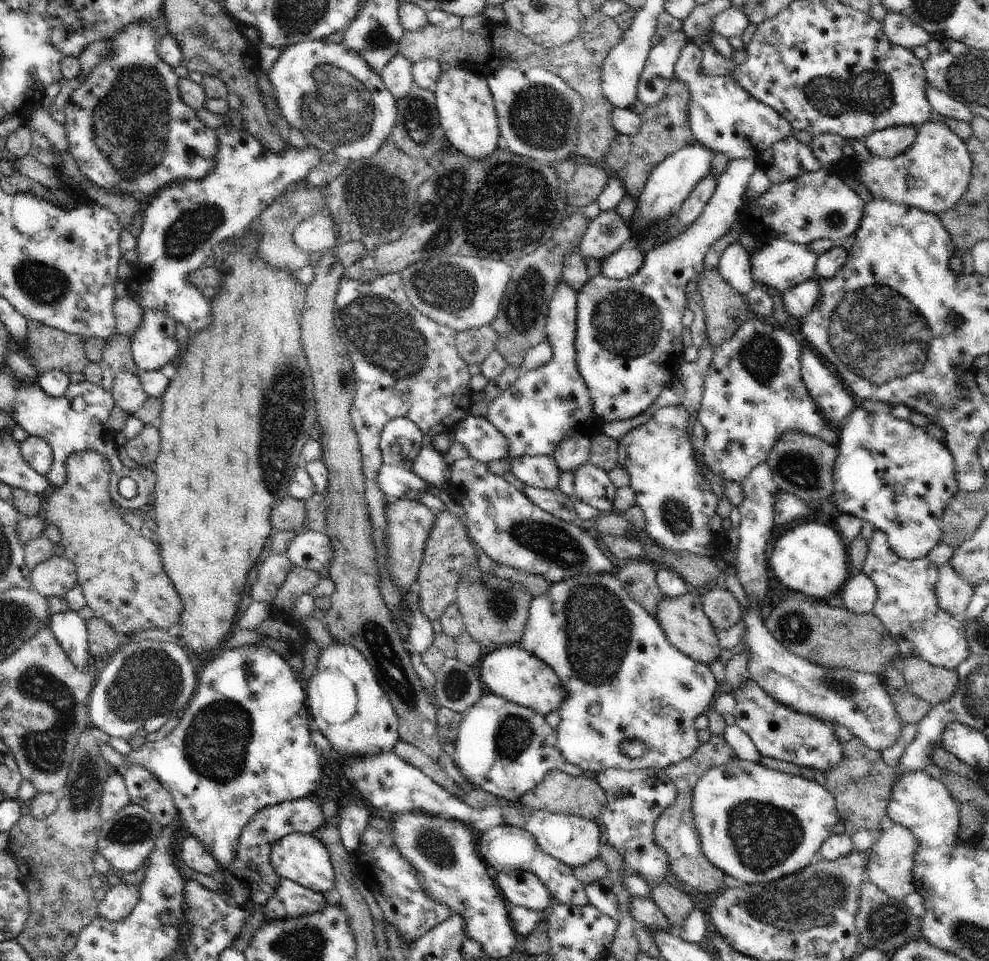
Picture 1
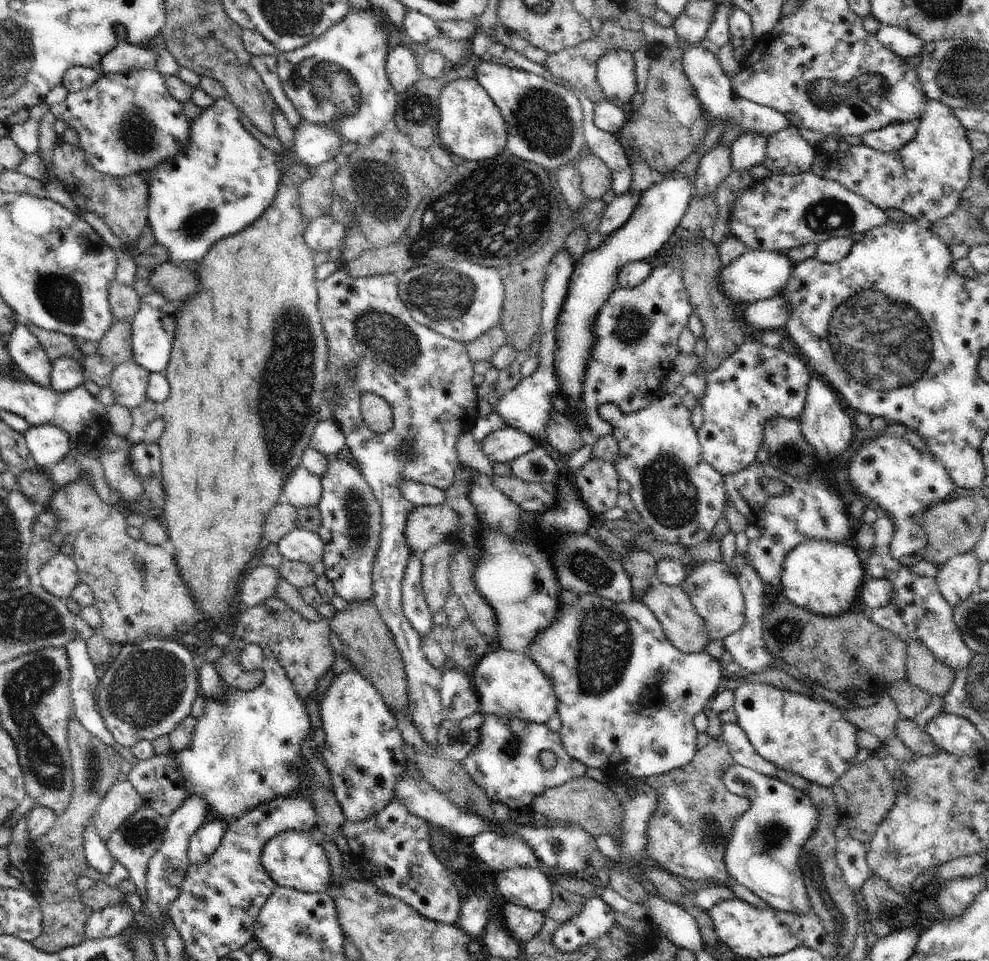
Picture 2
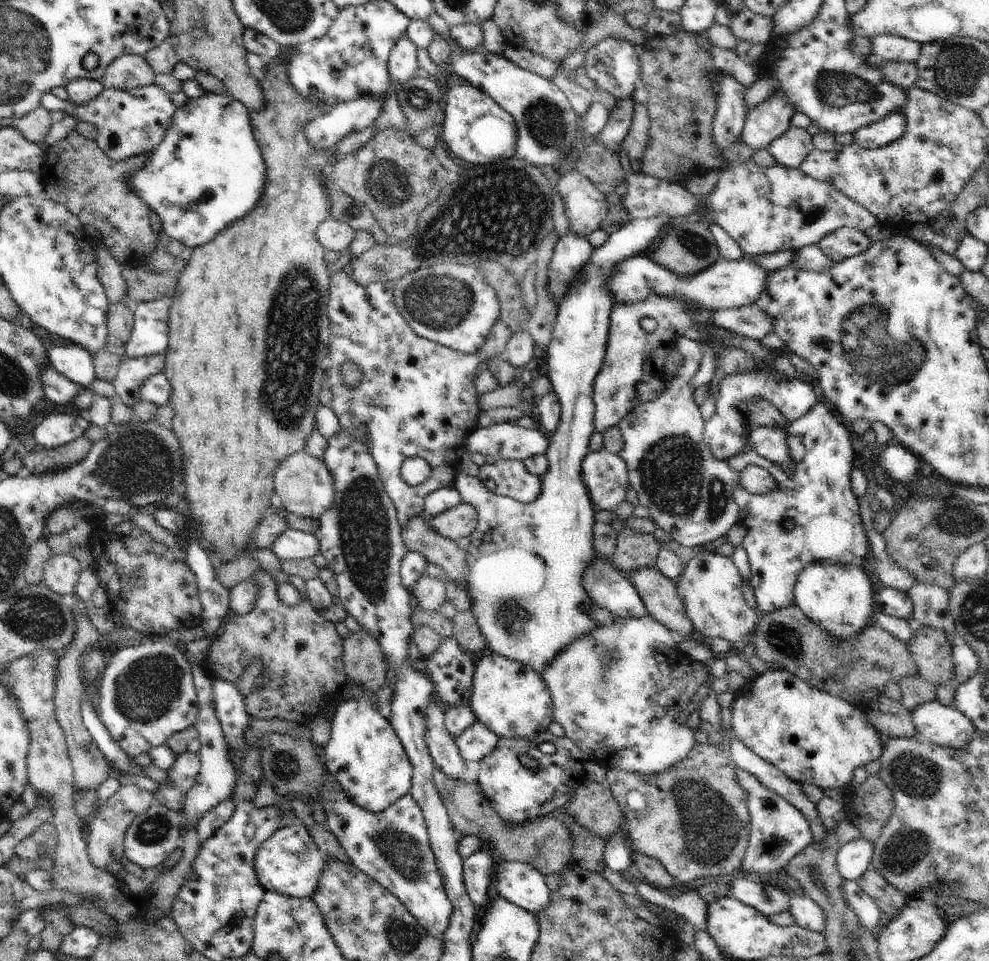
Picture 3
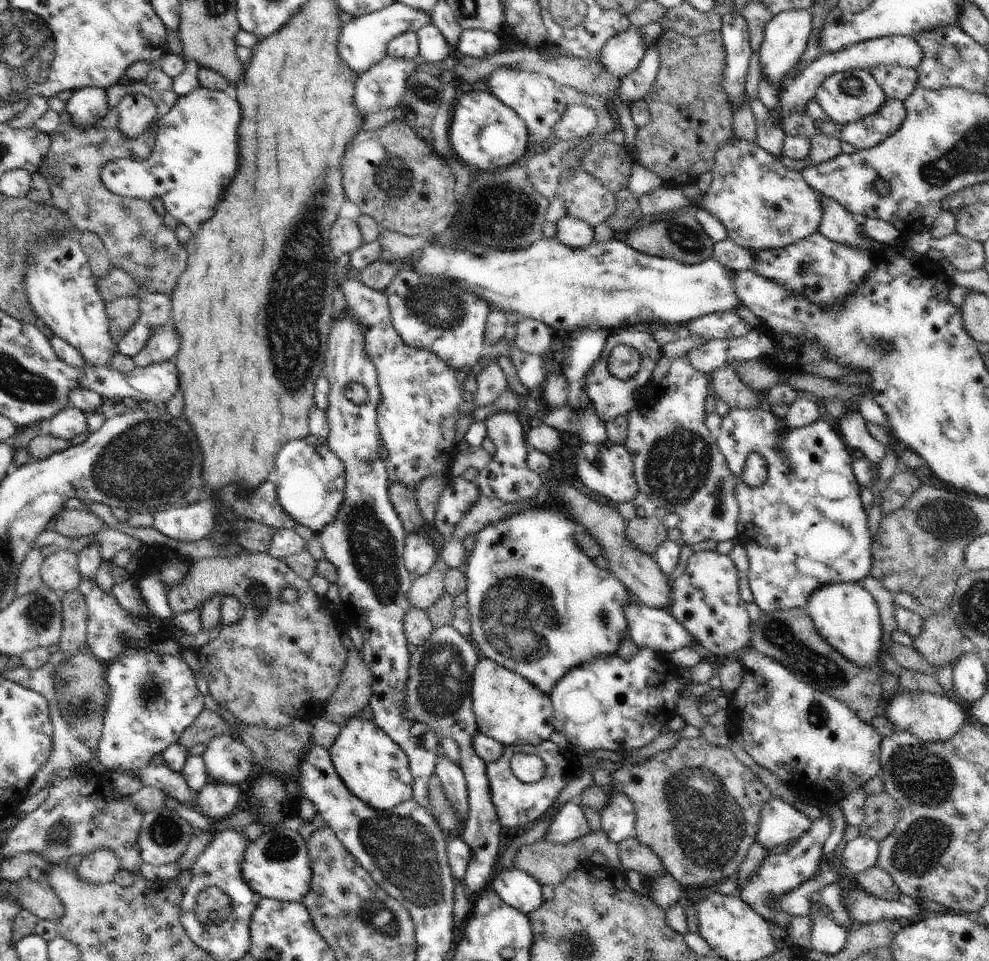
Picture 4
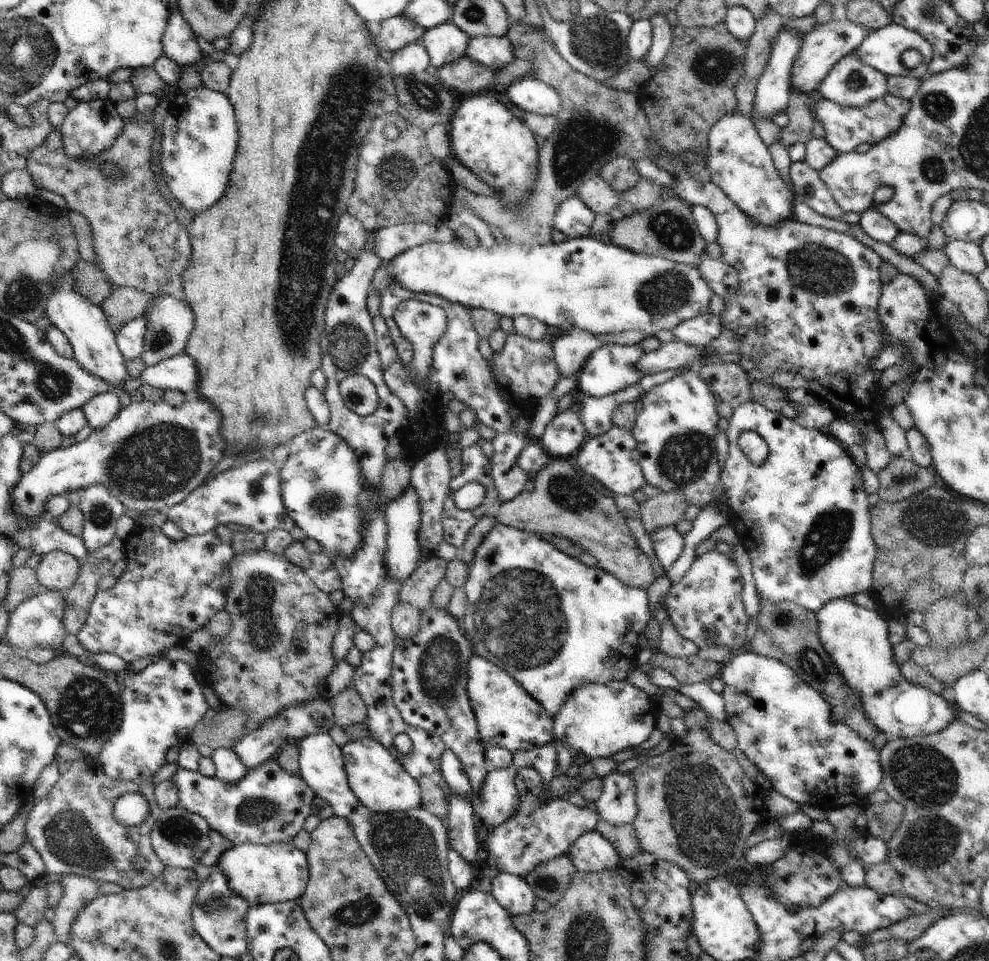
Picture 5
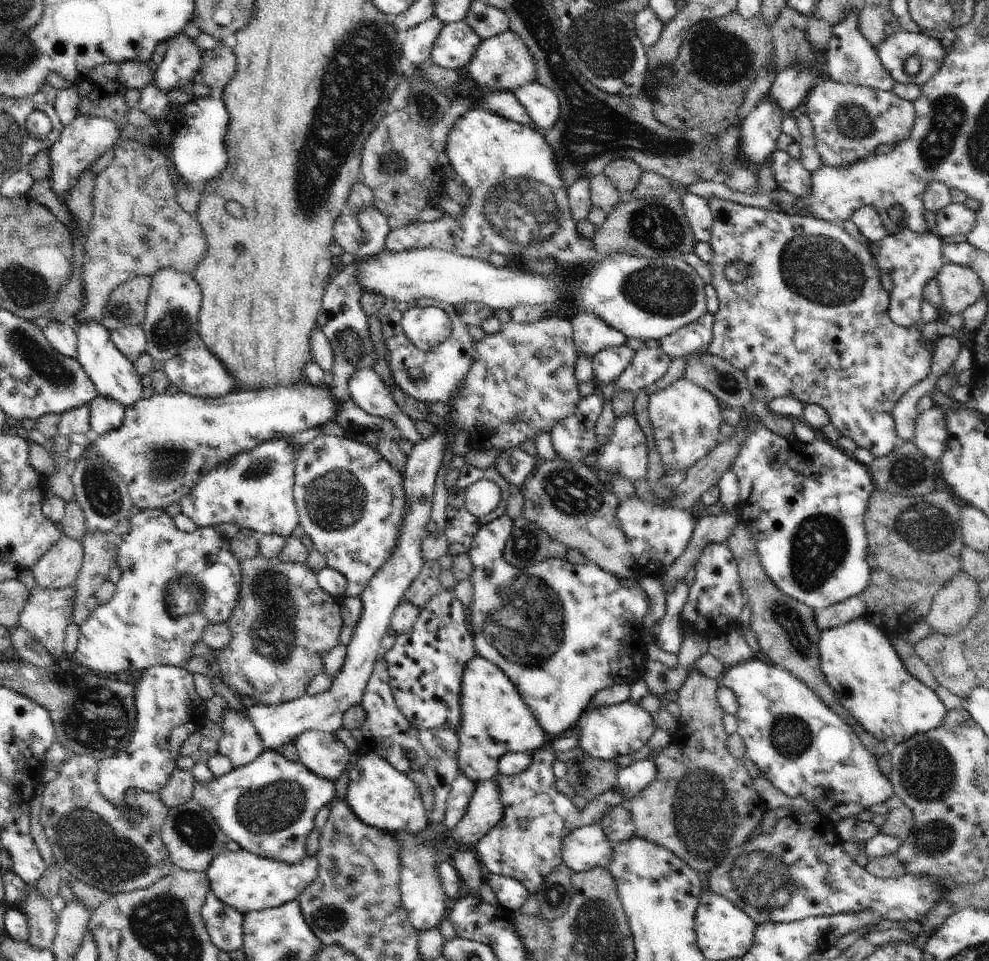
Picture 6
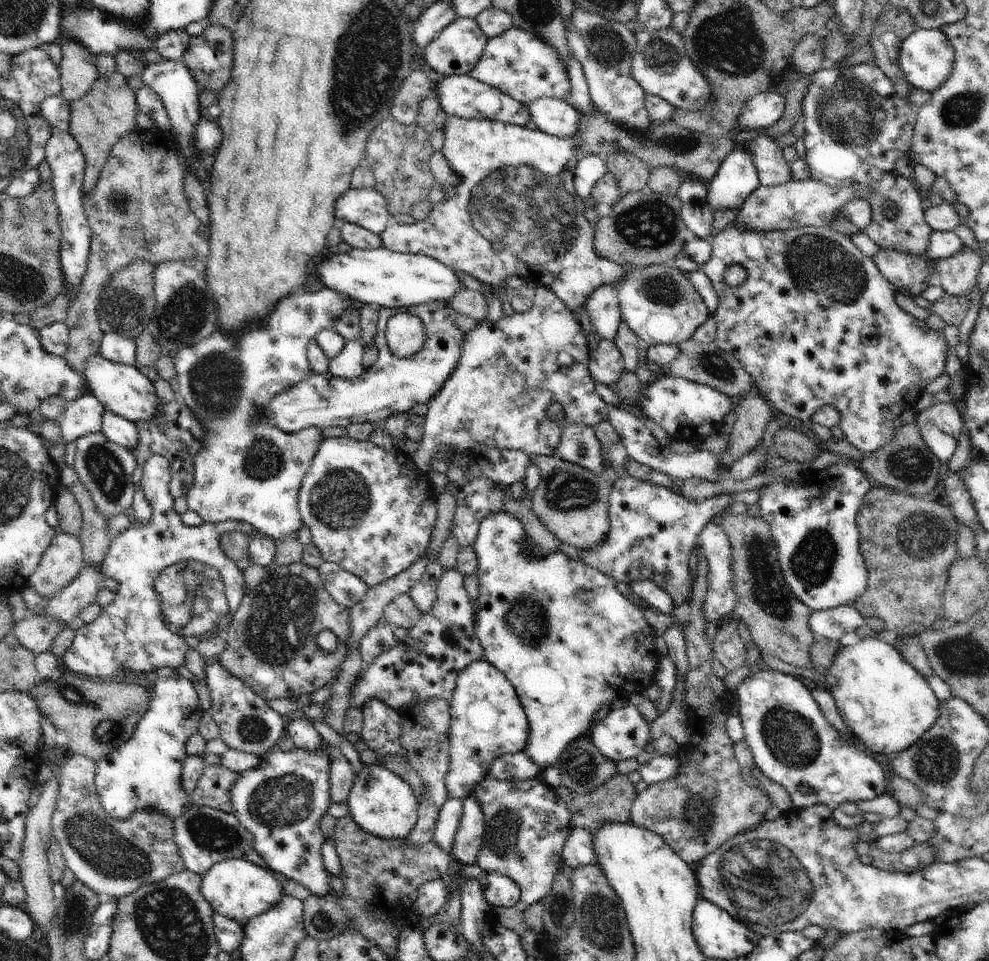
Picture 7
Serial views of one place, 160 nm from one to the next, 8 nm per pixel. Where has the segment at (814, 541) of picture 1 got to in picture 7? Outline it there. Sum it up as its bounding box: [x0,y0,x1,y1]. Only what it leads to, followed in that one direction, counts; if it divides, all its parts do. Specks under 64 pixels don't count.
[824,638,941,757]

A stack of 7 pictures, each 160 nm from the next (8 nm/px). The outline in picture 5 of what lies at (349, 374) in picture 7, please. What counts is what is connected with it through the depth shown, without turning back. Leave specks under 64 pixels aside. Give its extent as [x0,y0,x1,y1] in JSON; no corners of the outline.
[339,375,379,417]

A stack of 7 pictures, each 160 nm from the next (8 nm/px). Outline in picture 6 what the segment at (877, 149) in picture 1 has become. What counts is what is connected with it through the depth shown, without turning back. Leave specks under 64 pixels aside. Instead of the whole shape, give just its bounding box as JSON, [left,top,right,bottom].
[804,76,915,167]

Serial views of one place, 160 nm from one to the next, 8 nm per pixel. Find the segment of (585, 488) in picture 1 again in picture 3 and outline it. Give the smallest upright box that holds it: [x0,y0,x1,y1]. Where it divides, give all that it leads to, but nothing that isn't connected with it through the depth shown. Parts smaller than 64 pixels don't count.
[581,448,630,511]

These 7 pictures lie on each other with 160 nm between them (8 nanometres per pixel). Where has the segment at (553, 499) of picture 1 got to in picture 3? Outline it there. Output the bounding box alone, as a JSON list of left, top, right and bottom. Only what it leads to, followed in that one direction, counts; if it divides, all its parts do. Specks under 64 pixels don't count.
[477,460,542,504]

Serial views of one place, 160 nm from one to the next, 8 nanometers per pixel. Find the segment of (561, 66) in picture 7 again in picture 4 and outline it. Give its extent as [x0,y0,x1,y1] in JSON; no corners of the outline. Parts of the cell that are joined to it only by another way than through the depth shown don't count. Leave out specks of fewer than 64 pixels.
[455,29,503,59]

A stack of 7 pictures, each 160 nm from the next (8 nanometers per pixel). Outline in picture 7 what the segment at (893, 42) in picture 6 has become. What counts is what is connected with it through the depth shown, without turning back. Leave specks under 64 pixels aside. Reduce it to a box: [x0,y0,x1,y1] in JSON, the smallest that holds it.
[899,29,955,93]

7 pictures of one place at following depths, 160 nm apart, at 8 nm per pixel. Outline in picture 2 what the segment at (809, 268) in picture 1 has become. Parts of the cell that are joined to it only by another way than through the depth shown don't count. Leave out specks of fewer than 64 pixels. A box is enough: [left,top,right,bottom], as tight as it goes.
[718,251,795,304]

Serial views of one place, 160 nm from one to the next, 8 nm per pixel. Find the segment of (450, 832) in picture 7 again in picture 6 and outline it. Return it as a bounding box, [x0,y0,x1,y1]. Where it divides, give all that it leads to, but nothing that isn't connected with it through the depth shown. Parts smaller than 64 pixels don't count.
[442,774,476,830]

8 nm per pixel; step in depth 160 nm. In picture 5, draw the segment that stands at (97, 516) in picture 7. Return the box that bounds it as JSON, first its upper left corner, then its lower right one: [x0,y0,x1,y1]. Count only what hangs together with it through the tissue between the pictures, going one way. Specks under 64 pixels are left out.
[63,537,126,635]

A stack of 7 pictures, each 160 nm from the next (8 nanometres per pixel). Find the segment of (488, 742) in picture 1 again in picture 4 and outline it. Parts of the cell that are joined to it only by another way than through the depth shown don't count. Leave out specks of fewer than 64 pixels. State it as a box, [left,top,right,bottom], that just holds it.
[487,741,582,831]

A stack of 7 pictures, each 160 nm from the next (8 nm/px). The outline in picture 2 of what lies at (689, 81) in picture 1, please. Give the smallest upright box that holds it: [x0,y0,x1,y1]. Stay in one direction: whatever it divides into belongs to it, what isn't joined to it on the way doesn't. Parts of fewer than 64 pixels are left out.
[683,46,792,138]

